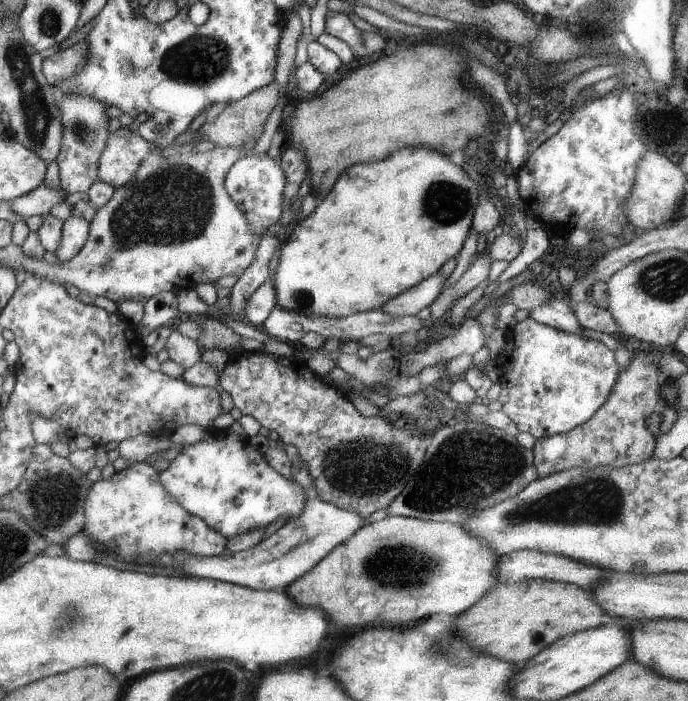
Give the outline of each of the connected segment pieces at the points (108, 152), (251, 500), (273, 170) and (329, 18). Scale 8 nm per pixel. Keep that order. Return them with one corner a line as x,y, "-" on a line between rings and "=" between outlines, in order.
123,126
106,140
105,152
98,160
97,180
114,188
123,186
132,181
142,160
150,154
148,142
=
208,429
202,438
196,440
196,444
186,444
181,449
178,456
171,460
169,467
160,472
158,478
166,488
166,492
169,492
170,496
186,509
186,512
202,518
218,534
232,538
254,528
268,527
284,516
288,516
288,519
298,518
304,512
306,496
302,486
278,474
264,456
250,446
247,438
236,435
232,430
=
268,154
246,155
230,168
226,176
225,188
234,204
244,212
250,230
254,234
263,234
269,227
277,224
283,212
282,192
286,186
286,176
279,159
=
328,12
325,19
325,33
346,42
353,54
357,56
370,56
373,54
364,46
363,36
360,30
354,26
351,17
345,13

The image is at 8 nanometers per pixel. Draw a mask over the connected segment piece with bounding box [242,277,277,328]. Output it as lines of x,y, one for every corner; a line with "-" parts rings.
271,277
264,284
258,286
256,292
248,298
248,302
244,306
242,323
247,322
252,327
260,328
276,307
276,302
276,290
274,290
274,282

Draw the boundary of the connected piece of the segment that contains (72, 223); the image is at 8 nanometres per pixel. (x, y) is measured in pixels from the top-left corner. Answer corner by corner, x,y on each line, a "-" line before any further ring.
71,215
64,221
62,239
54,254
62,261
74,259
89,240
89,222
84,218

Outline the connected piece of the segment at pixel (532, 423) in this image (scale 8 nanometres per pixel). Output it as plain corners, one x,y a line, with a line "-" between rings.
526,318
507,335
504,351
490,365
502,372
495,380
502,386
498,400
516,426
516,432
529,433
534,439
559,435
567,437
609,400
620,376
614,352
602,342

